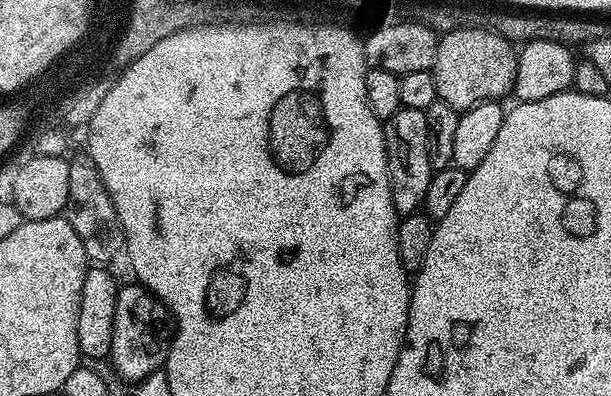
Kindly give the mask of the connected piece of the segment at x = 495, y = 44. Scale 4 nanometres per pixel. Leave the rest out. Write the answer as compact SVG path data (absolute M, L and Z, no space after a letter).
M493 30L449 31L440 37L435 63L430 68L431 74L437 80L438 101L462 112L482 102L506 99L506 94L510 95L514 91L518 63L517 50L513 43L495 34Z

